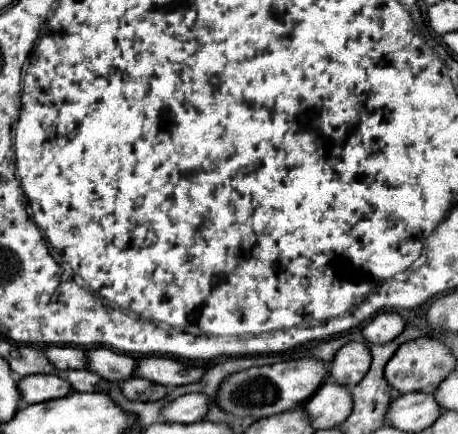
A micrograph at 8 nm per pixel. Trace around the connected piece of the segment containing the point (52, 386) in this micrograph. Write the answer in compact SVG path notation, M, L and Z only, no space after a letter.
M53 374L25 376L21 382L17 382L17 388L19 388L23 404L37 404L37 402L53 400L53 398L63 398L65 394L71 392L69 384L65 384L65 380Z

